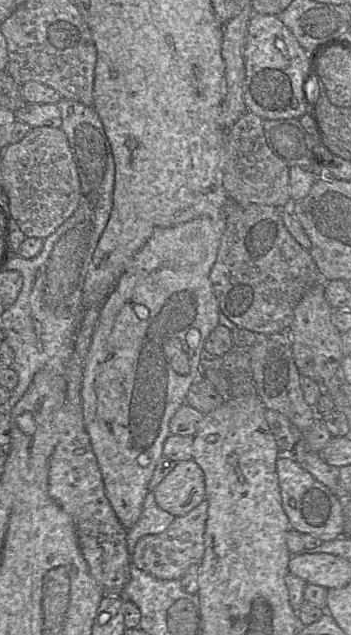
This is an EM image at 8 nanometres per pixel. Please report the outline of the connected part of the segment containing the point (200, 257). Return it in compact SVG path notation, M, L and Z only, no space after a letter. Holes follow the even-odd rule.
M202 216L191 221L178 224L172 227L154 227L153 234L146 244L133 257L132 262L118 280L115 288L103 303L97 325L92 335L91 344L85 357L82 369L81 400L85 429L90 437L93 452L97 458L104 481L106 496L122 525L129 529L139 519L145 497L148 491L148 484L160 458L163 456L163 445L170 433L170 421L178 409L185 404L187 394L191 386L201 377L201 353L204 344L211 332L219 324L220 307L213 291L210 280L210 272L216 261L221 238L225 230L226 218ZM177 347L188 353L190 358L190 370L186 375L179 375L171 366L171 348ZM146 454L150 457L150 463L142 467L137 462L137 457Z

